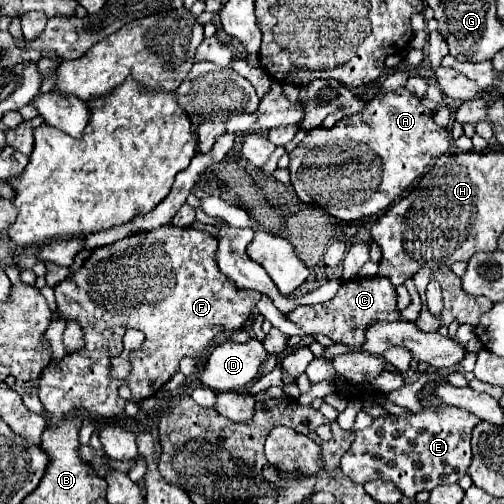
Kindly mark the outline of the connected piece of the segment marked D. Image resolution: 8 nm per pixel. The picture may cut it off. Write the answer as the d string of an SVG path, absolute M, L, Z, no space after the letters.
M251 338L245 344L219 344L207 360L201 382L215 392L237 390L239 386L245 386L259 376L265 360L267 350L257 338Z

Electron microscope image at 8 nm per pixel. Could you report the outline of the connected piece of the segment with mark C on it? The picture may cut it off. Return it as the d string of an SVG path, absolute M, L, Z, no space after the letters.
M357 278L341 282L337 296L327 304L313 304L313 306L297 306L289 314L287 320L297 324L305 334L325 334L333 342L343 342L349 346L363 344L363 332L369 322L375 320L401 320L399 310L395 308L395 294L393 286L387 278Z

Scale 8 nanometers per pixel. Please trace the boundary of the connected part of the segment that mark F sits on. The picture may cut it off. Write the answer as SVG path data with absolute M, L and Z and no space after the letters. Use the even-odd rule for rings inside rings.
M161 226L149 232L137 232L133 236L117 240L115 244L95 248L75 274L67 276L55 286L55 300L59 312L61 316L65 316L65 320L77 320L81 324L85 334L85 346L81 352L67 354L59 362L49 364L39 378L39 400L45 408L47 426L53 426L59 420L67 418L75 408L85 408L87 412L103 418L121 416L127 400L119 396L119 386L129 386L131 400L135 402L151 398L157 394L157 390L163 388L163 384L169 382L171 376L179 372L181 358L201 358L201 354L207 350L209 342L217 334L239 330L245 324L261 294L231 284L231 280L227 280L227 276L223 276L217 268L215 248L217 238L209 232L199 232L191 226ZM127 328L143 330L145 342L139 350L129 352L129 376L123 380L113 380L111 358L123 352L123 334Z

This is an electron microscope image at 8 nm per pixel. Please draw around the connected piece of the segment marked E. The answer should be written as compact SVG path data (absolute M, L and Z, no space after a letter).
M425 406L411 418L379 416L365 430L355 432L351 448L341 458L341 470L353 482L391 480L397 488L415 498L421 490L457 482L471 464L471 430L479 424L477 416L453 406Z

